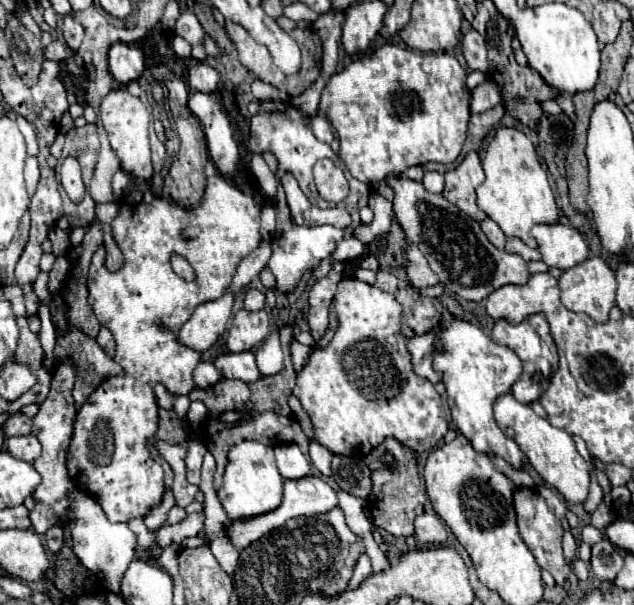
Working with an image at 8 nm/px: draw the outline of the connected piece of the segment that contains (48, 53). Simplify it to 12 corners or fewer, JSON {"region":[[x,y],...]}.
{"region":[[55,39],[43,49],[45,59],[65,61],[69,47]]}

